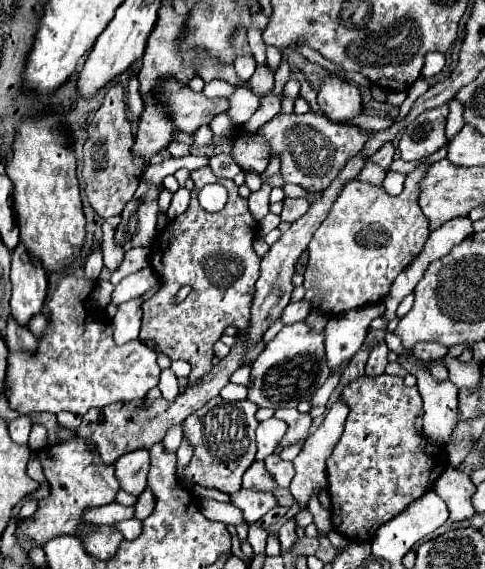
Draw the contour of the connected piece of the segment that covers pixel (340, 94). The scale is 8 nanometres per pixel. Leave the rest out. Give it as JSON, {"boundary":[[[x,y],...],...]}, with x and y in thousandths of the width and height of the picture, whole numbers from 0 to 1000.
{"boundary":[[[672,137],[656,158],[656,183],[668,204],[689,214],[722,214],[746,200],[746,165],[730,148],[701,137]]]}

